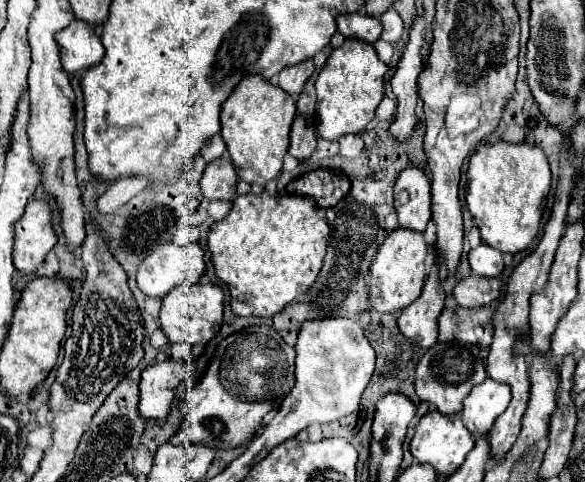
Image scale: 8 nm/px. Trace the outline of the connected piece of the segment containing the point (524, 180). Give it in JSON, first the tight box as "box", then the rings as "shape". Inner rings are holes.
{"box":[465,141,551,277],"shape":[[[497,141],[493,145],[483,145],[473,153],[467,169],[465,203],[483,239],[479,247],[469,251],[469,265],[475,275],[497,277],[503,271],[501,253],[523,251],[535,241],[543,215],[541,203],[547,197],[549,187],[551,187],[549,163],[545,153],[535,145],[527,143],[513,145]]]}

